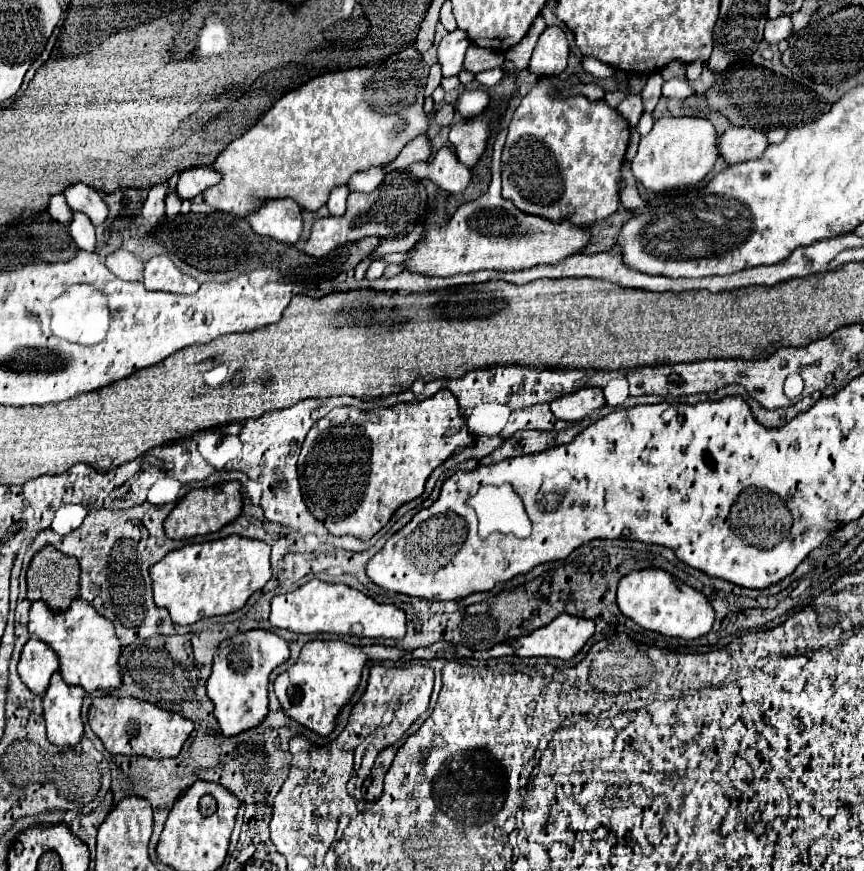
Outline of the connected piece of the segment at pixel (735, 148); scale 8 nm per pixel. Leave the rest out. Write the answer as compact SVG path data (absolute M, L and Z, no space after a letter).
M731 126L719 138L721 156L729 164L743 164L749 160L757 160L763 156L765 148L769 146L767 134L753 128L735 128Z

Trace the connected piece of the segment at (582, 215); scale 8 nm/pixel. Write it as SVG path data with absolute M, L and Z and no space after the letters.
M551 76L539 78L533 90L523 96L513 114L513 120L509 122L509 136L501 158L503 196L525 214L545 216L557 222L561 222L563 218L569 218L573 224L591 224L605 220L619 206L617 180L629 144L629 122L603 98L589 100L581 94L567 98L553 96L553 84L555 80Z

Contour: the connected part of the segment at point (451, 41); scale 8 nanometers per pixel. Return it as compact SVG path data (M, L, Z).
M453 30L441 40L437 56L443 66L443 76L457 76L463 70L463 60L469 44L471 42L463 30Z

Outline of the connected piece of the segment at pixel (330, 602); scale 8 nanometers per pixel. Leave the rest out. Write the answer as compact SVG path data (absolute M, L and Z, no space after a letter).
M317 578L309 580L301 588L279 594L271 600L269 622L275 628L287 628L299 634L313 632L333 632L333 634L349 634L361 638L395 638L401 640L405 636L405 612L393 604L377 604L363 592L347 586L347 584L327 584Z

